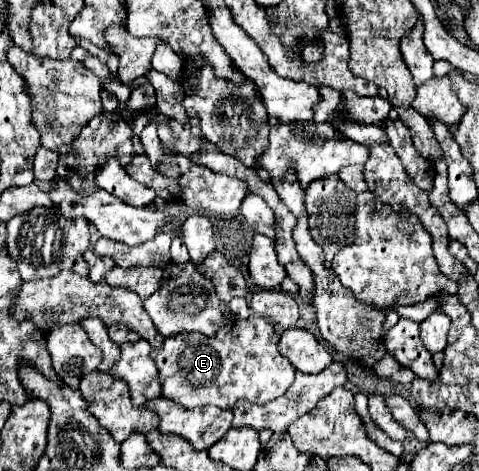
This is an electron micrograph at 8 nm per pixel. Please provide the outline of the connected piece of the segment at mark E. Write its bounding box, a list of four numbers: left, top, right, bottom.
[151,317,295,409]

